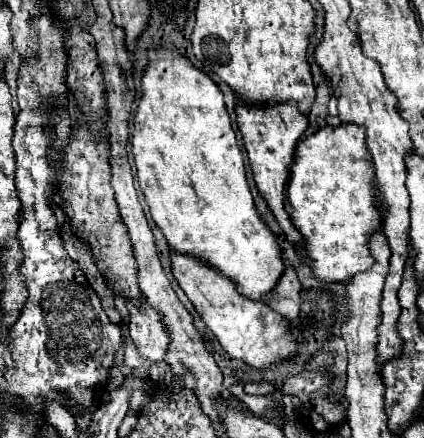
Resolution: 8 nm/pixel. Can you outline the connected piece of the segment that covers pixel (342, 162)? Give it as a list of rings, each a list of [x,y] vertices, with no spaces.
[[[342,122],[338,126],[328,126],[328,124],[322,126],[318,132],[298,142],[294,154],[294,166],[290,168],[290,172],[292,174],[286,188],[286,206],[294,226],[304,236],[306,252],[314,274],[320,280],[338,282],[368,270],[374,264],[374,256],[368,246],[370,234],[382,228],[382,214],[376,208],[374,162],[366,146],[366,130],[350,122]]]

